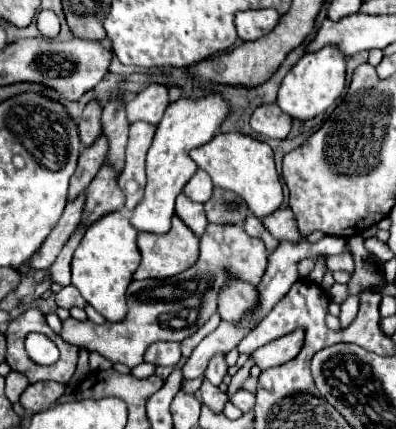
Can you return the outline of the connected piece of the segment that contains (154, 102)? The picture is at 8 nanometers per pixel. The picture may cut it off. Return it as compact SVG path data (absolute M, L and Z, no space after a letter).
M155 85L155 87L145 87L137 95L134 95L131 101L125 105L127 111L127 121L147 121L151 125L157 125L159 119L163 117L163 111L169 105L167 97L167 87Z

